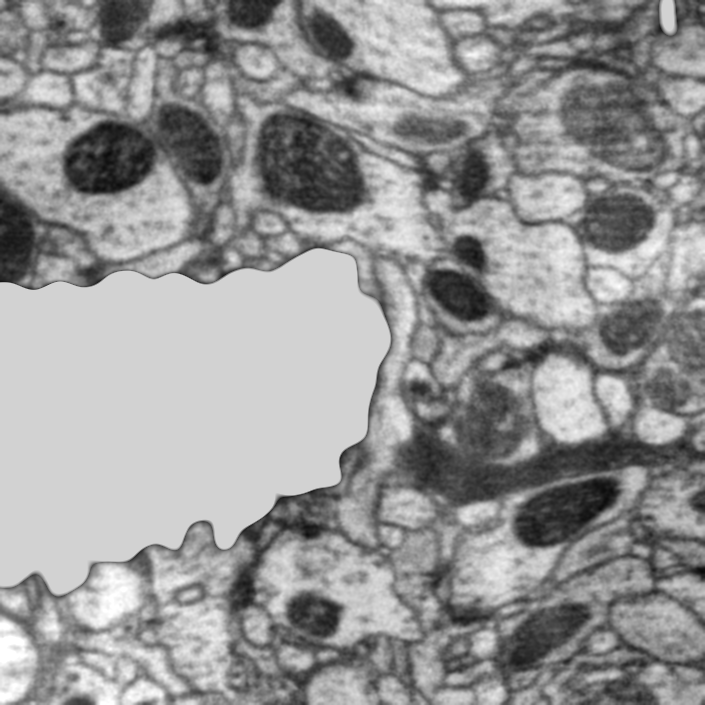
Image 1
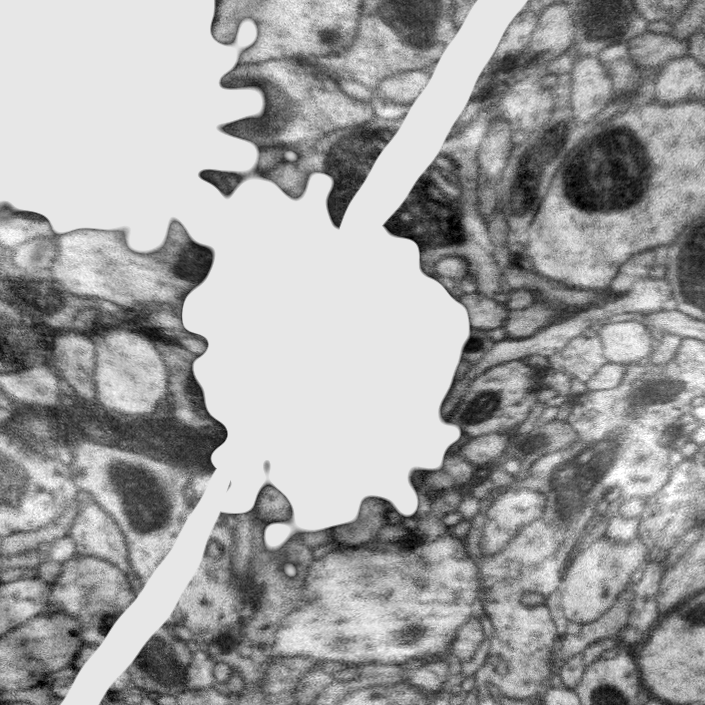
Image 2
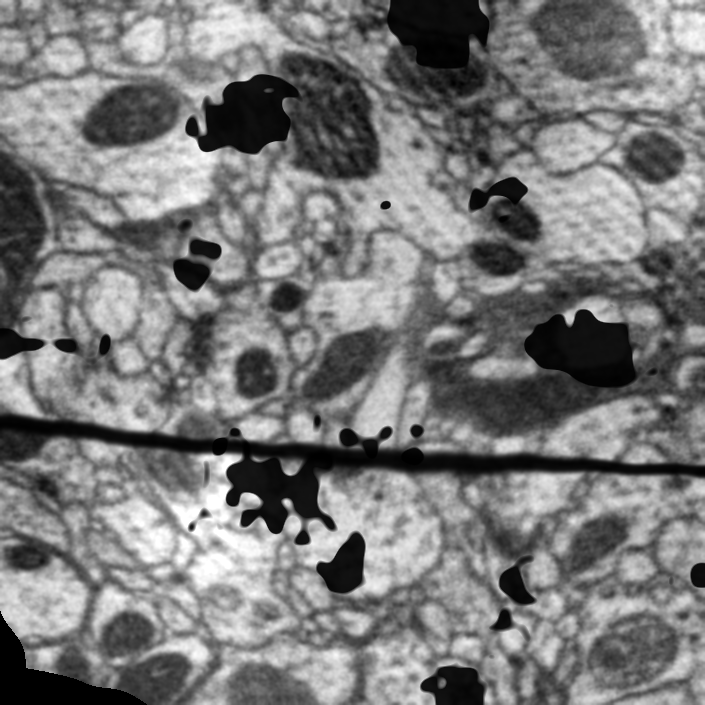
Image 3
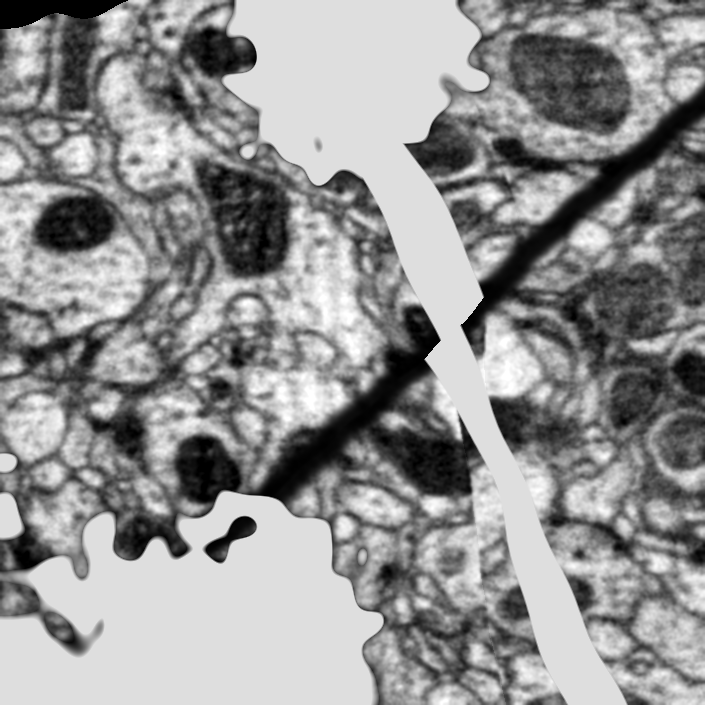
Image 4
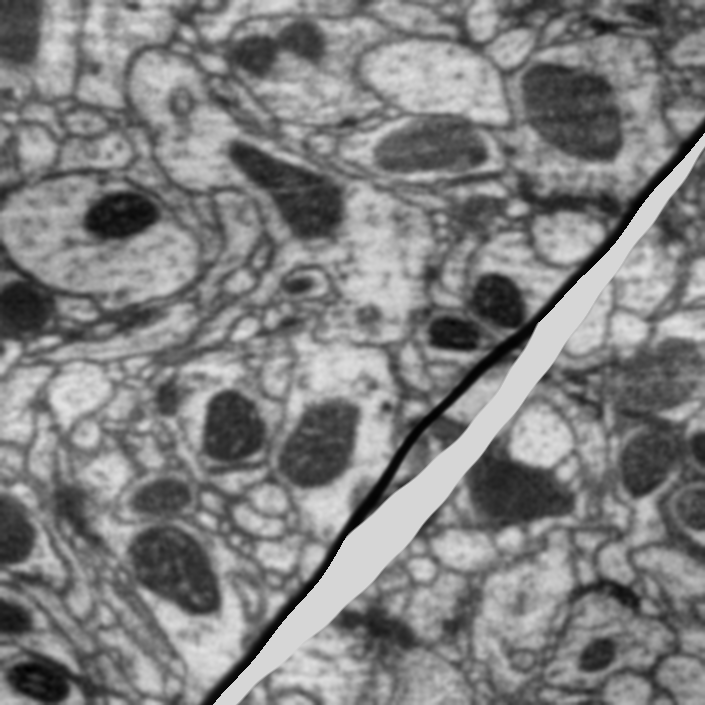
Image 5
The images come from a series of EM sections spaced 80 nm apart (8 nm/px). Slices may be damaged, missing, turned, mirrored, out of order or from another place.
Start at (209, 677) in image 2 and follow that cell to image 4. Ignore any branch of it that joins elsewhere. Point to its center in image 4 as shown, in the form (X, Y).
(480, 656)

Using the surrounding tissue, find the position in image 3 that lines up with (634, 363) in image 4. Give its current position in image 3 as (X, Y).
(704, 347)

